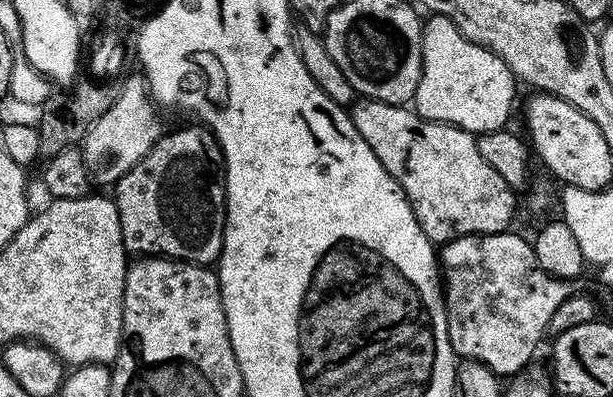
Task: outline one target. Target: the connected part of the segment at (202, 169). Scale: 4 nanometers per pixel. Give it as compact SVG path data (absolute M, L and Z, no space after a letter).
M194 127L160 136L149 154L113 185L123 246L128 253L140 257L158 254L204 266L214 265L222 254L223 224L227 221L223 152L214 132Z

